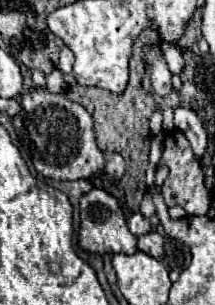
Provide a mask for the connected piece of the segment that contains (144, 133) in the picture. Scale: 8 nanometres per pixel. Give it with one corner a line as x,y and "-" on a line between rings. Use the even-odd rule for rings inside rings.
147,29
139,35
137,39
141,43
141,47
133,45
133,57
131,57
131,77
129,77
129,85
125,89
125,93
121,95
113,95
109,91
99,91
93,87
81,87
79,83
67,87
65,95
71,101
79,101
83,103
89,113
93,115
93,123
95,123
95,135
97,135
97,145
101,151
117,151
125,163
127,163
127,173
121,179
123,191
125,191
125,203
131,211
139,211
139,203
147,191
147,183
145,183
145,171
147,171
147,157
149,157
149,141
151,141
151,131
149,131
149,117
153,115
153,111
157,109
155,99
149,91
143,91
143,75
145,75
145,49
155,45
161,45
161,37

